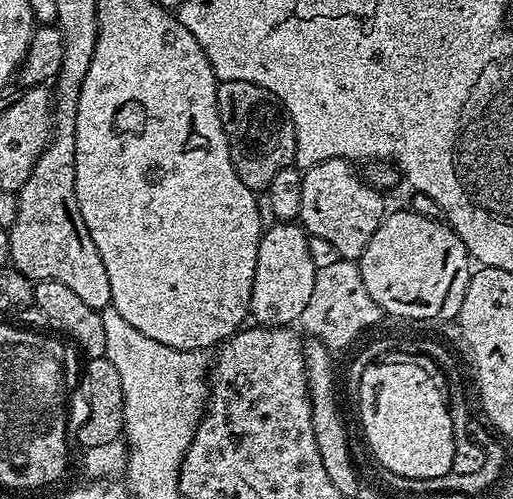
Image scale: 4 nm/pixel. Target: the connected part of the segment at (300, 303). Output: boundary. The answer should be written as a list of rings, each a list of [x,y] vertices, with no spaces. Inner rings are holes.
[[[273,221],[272,227],[265,229],[260,235],[258,244],[258,264],[254,268],[254,288],[250,292],[250,318],[253,323],[261,326],[287,326],[299,323],[302,312],[309,303],[310,295],[313,294],[314,278],[316,269],[314,260],[310,260],[309,235],[303,226],[296,222]]]

